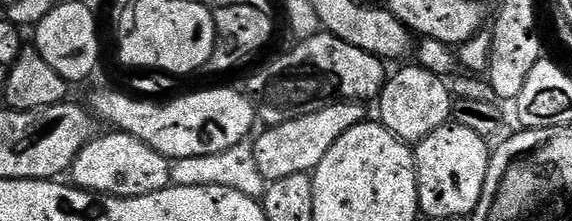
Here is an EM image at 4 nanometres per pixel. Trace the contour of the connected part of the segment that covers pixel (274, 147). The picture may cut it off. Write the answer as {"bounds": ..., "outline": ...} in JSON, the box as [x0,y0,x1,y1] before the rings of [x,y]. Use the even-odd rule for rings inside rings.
{"bounds":[251,101,365,183],"outline":[[[360,101],[351,103],[332,103],[328,107],[318,109],[314,113],[306,113],[306,117],[291,119],[280,123],[276,127],[265,126],[260,136],[255,136],[251,144],[255,164],[262,177],[268,183],[278,181],[282,177],[294,177],[295,175],[306,175],[315,172],[316,166],[330,153],[334,141],[342,137],[354,125],[365,122],[365,104]]]}

